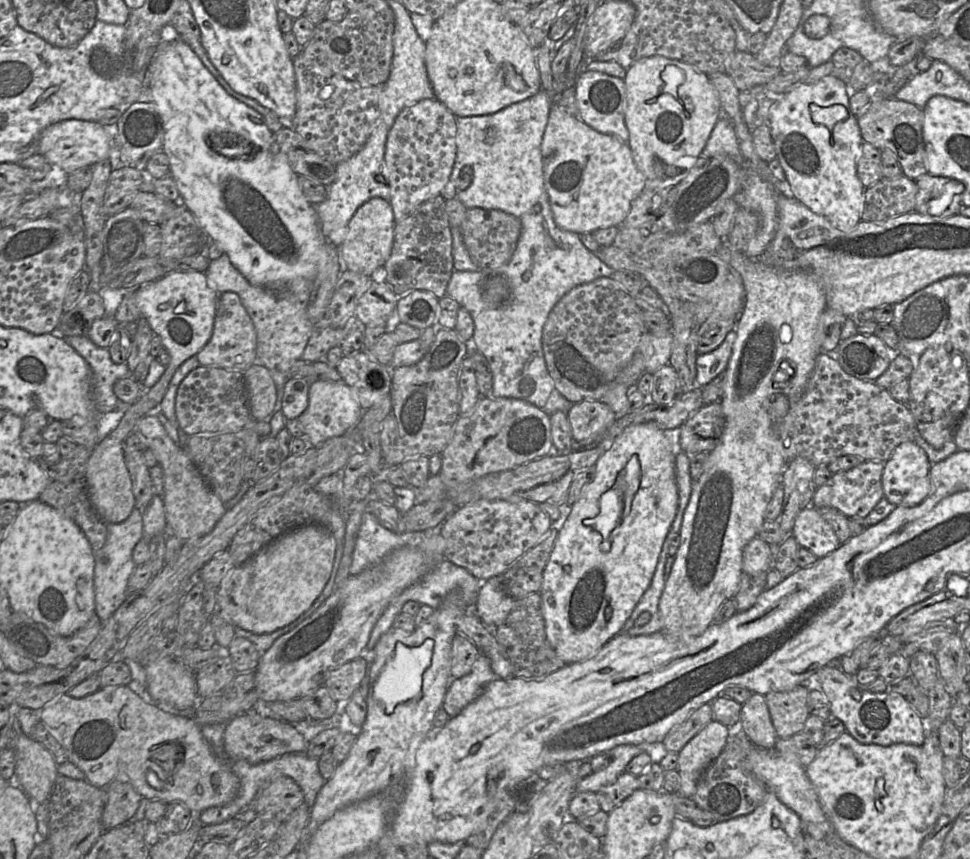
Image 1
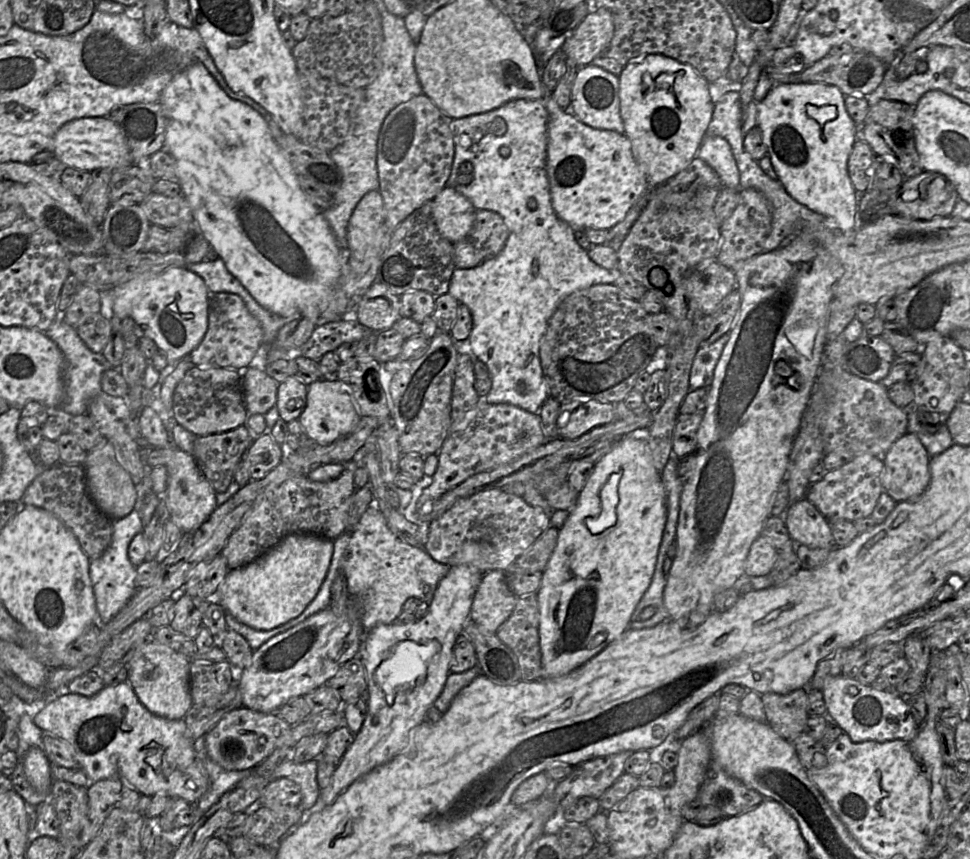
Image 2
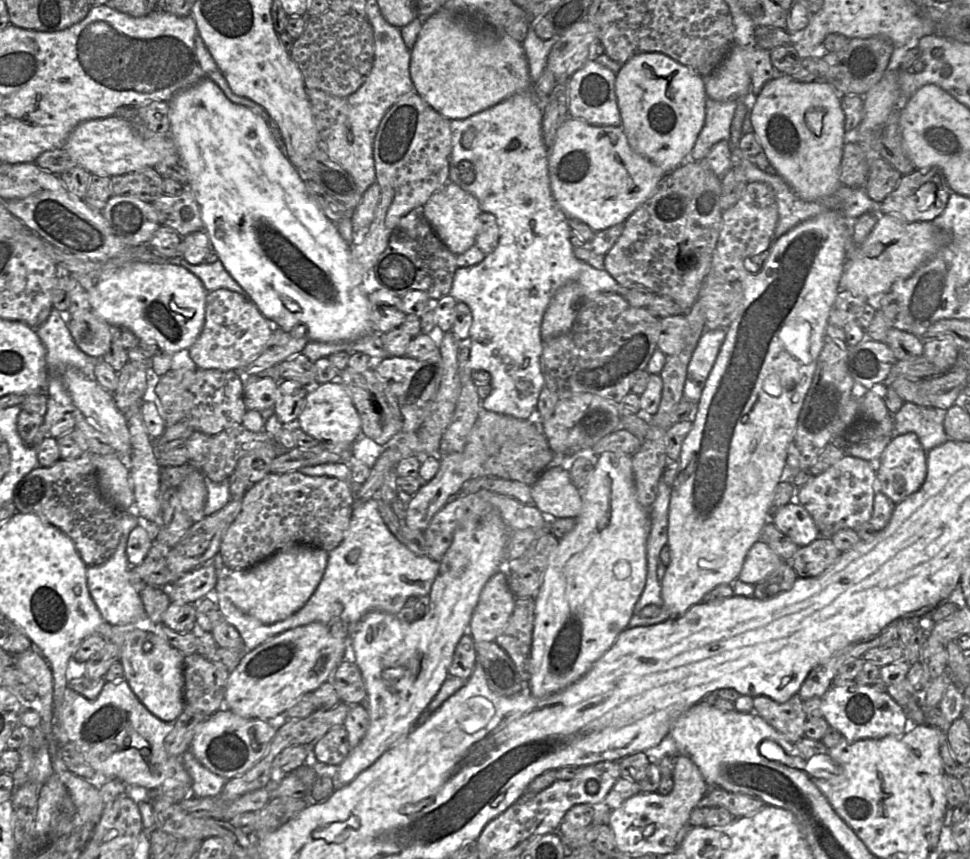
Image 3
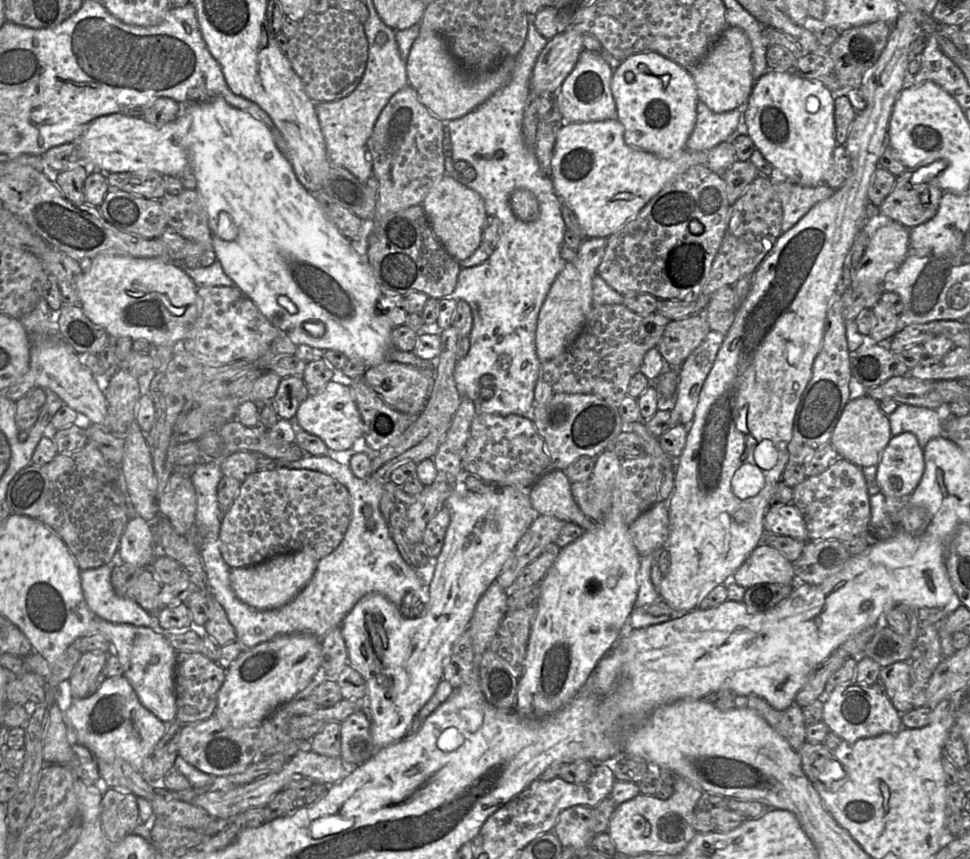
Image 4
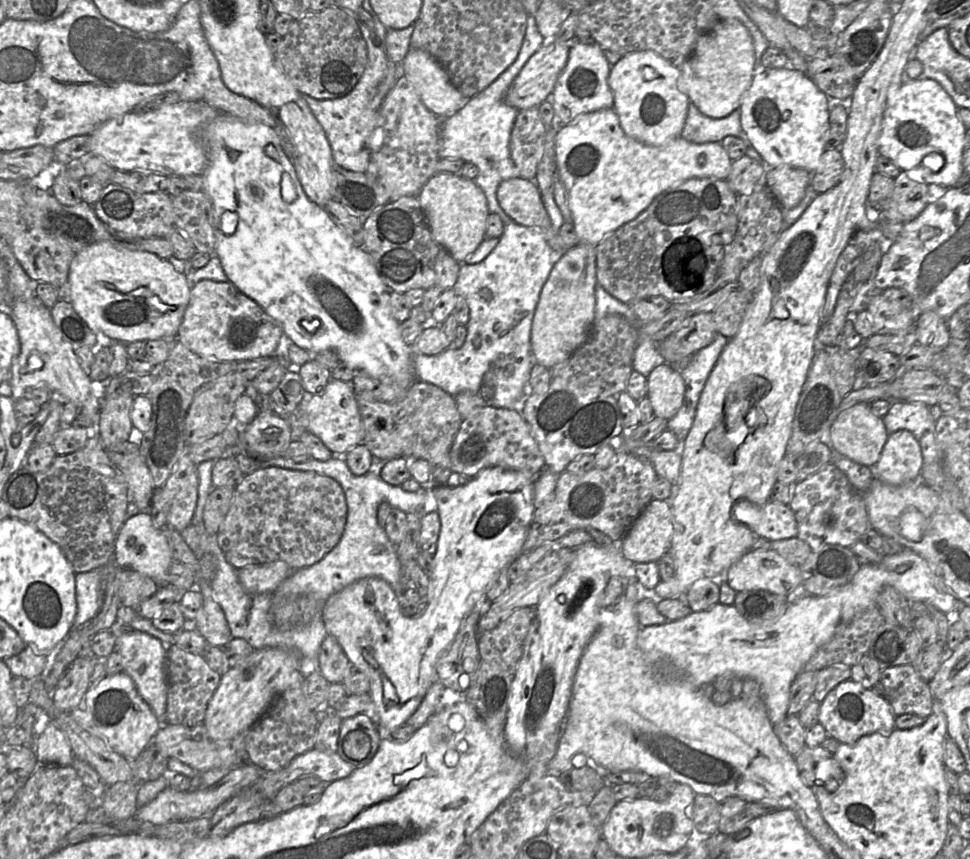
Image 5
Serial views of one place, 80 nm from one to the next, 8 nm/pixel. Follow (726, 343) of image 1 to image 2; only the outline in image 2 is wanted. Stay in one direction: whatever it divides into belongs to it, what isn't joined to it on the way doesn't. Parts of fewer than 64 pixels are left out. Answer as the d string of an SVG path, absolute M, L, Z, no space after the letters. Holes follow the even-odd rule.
M724 334L709 346L700 346L693 359L690 376L690 390L708 388L712 382L715 367L723 348L729 340L729 334Z

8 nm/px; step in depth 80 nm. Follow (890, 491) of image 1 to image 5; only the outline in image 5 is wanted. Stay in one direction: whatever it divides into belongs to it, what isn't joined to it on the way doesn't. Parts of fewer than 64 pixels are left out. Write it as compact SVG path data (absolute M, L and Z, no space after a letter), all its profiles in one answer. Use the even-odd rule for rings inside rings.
M902 429L889 434L873 469L875 478L899 486L920 480L922 466L919 441L910 431Z

